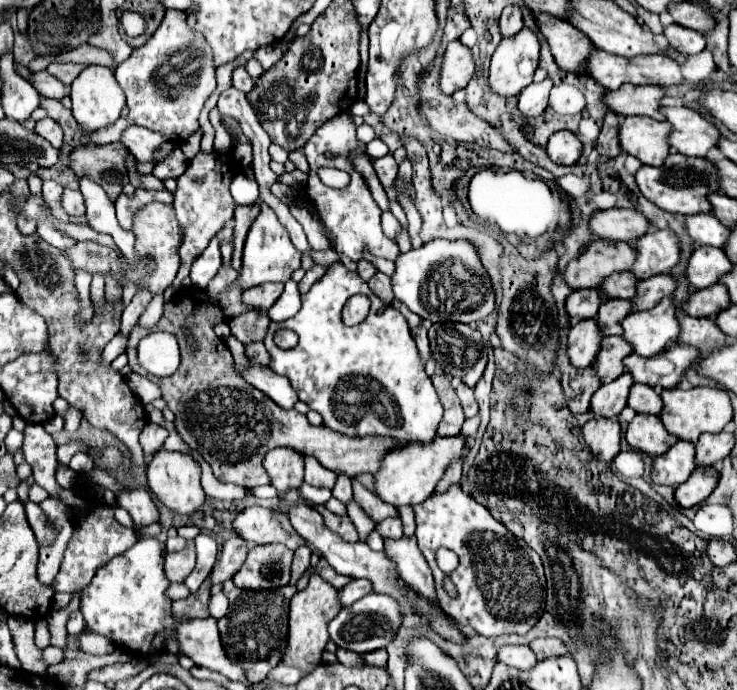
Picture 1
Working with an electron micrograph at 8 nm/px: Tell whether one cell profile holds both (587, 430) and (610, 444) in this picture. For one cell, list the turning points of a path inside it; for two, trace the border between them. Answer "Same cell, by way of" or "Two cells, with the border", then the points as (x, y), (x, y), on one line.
Same cell, by way of (599, 436)

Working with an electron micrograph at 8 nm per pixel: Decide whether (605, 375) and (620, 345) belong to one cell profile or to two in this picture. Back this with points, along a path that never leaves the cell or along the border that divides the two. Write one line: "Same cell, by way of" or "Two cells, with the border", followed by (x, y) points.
Same cell, by way of (605, 358)

